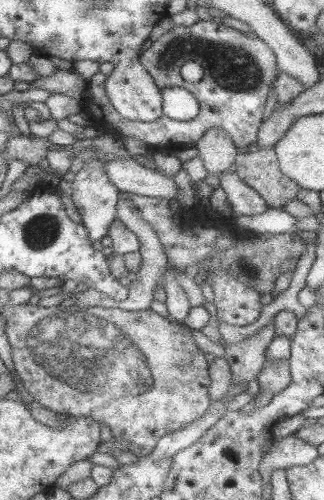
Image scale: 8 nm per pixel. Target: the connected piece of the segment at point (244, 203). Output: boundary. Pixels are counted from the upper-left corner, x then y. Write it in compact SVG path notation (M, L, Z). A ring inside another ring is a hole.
M235 172L219 174L221 186L233 207L235 215L260 214L267 208L265 200L250 188Z

